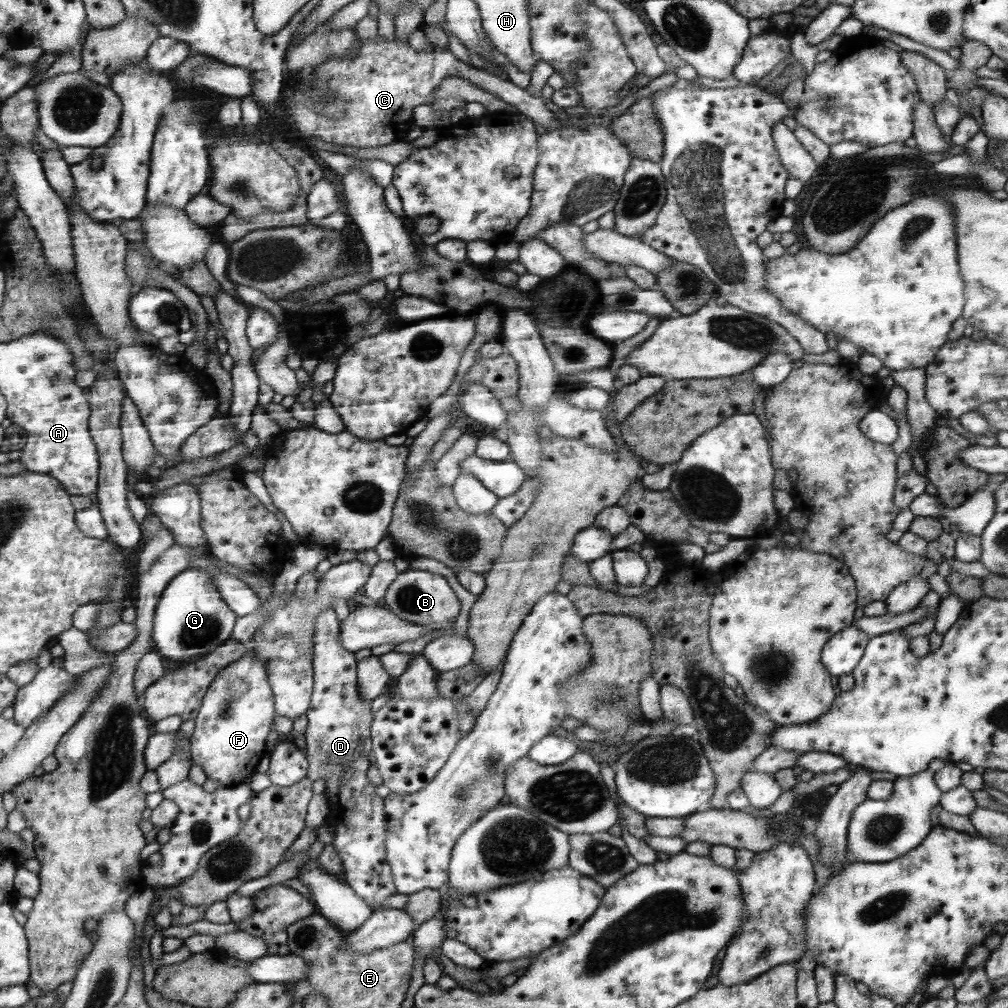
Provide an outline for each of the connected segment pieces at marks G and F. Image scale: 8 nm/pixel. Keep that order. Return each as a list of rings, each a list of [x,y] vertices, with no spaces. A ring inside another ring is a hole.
[[[185,568],[168,582],[152,618],[153,650],[169,660],[199,660],[231,637],[235,613],[220,597],[215,582],[204,571]]]
[[[250,641],[246,647],[243,656],[220,670],[215,680],[208,686],[208,690],[204,694],[203,704],[200,705],[198,712],[195,714],[194,729],[190,735],[189,750],[192,765],[201,767],[201,771],[207,776],[207,779],[212,779],[222,788],[235,787],[244,783],[247,777],[256,772],[259,760],[266,755],[265,740],[272,728],[274,700],[265,668],[254,656]],[[240,684],[245,684],[241,692],[231,691],[231,686],[236,687]]]

